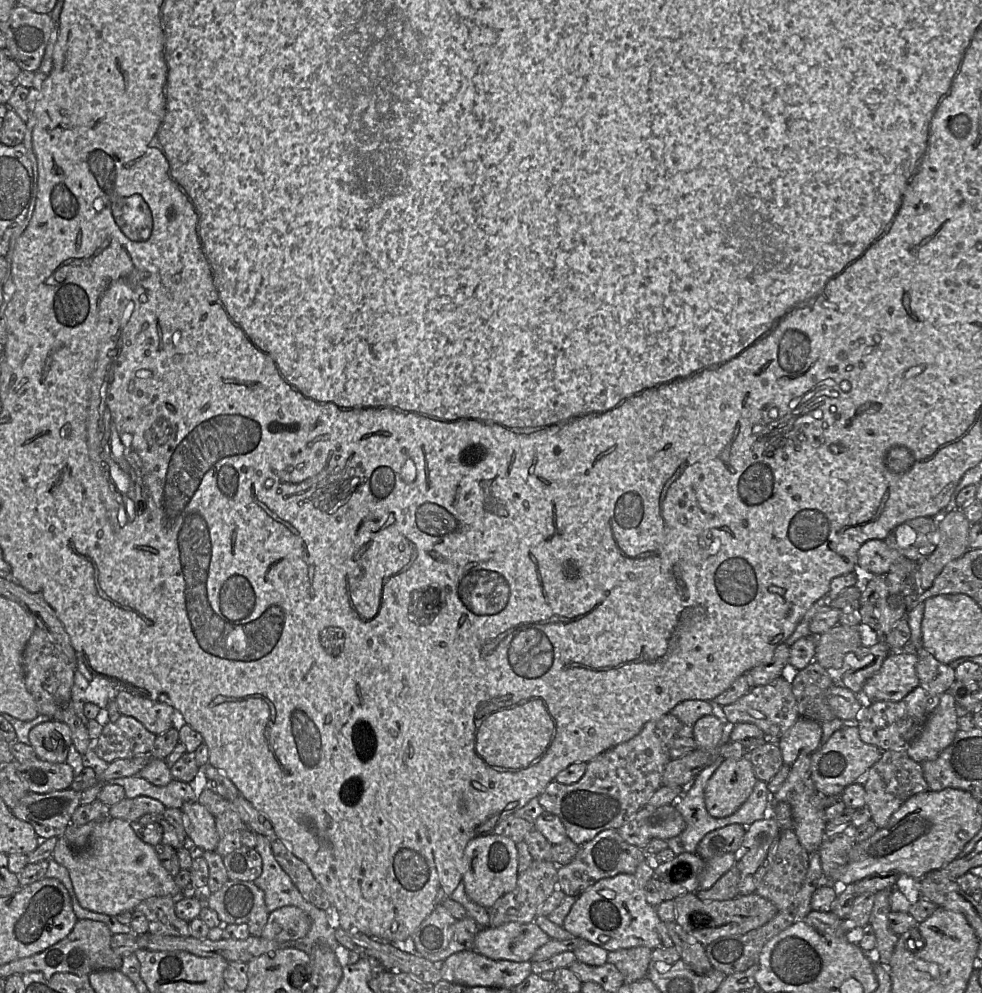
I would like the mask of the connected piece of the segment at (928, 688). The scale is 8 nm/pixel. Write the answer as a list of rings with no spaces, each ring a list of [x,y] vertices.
[[[923,646],[915,651],[917,655],[916,673],[919,683],[908,695],[898,702],[873,702],[869,707],[863,707],[856,717],[856,726],[863,742],[877,746],[881,751],[906,749],[921,733],[929,716],[940,702],[941,696],[948,692],[956,681],[955,670],[948,664],[942,664],[935,659]]]

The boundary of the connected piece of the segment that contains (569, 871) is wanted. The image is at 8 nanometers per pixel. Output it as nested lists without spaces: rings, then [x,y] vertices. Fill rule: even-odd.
[[[616,829],[603,830],[592,840],[580,845],[576,856],[569,864],[558,866],[557,886],[566,896],[578,897],[600,879],[635,873],[638,865],[646,858],[647,855],[642,849],[625,842]]]

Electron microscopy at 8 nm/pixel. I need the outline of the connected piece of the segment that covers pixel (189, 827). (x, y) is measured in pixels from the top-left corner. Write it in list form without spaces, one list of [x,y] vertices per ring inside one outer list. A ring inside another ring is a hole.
[[[198,801],[184,803],[181,810],[186,817],[186,834],[188,842],[194,842],[196,846],[204,851],[215,851],[219,842],[215,816]]]

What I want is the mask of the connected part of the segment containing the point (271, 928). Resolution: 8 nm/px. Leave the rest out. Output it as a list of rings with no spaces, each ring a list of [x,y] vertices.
[[[284,906],[269,914],[261,936],[279,943],[295,942],[305,937],[310,927],[311,919],[303,910]]]

